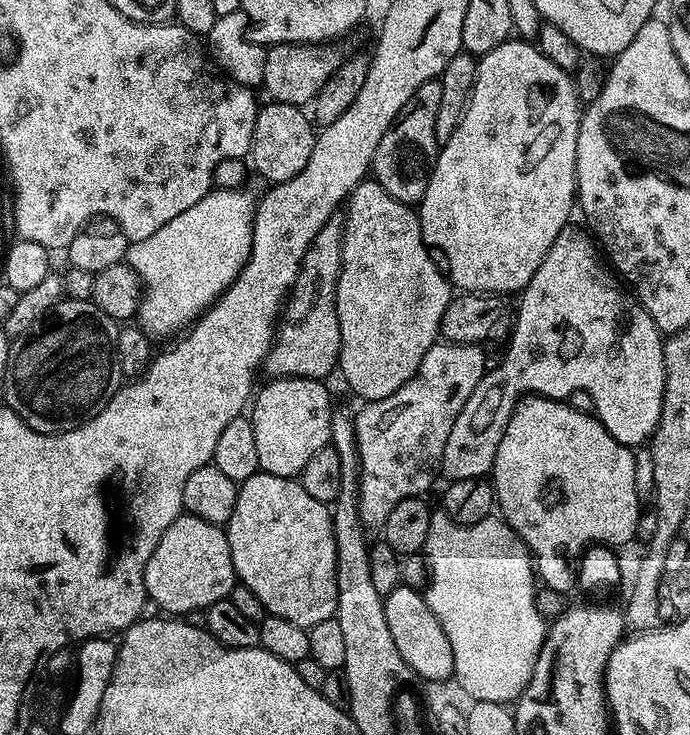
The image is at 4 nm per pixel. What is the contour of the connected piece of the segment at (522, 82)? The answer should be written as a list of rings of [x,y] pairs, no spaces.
[[[524,38],[503,40],[476,60],[476,81],[468,107],[454,134],[439,145],[426,194],[418,205],[424,242],[444,255],[446,275],[461,293],[523,292],[554,246],[554,238],[569,227],[578,200],[576,143],[582,115],[571,78]]]

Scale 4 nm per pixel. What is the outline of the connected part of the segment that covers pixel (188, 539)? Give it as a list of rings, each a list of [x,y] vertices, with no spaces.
[[[181,514],[162,534],[144,571],[148,600],[165,608],[168,614],[199,613],[214,602],[229,599],[237,583],[227,531],[219,524],[187,514]]]

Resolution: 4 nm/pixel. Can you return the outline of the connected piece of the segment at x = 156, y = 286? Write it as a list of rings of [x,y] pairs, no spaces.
[[[259,178],[249,179],[242,188],[216,188],[207,192],[202,202],[194,202],[190,210],[185,210],[178,214],[178,218],[166,222],[162,230],[150,234],[150,238],[129,243],[126,263],[136,272],[136,277],[142,285],[138,324],[149,337],[172,338],[183,333],[236,281],[252,253],[254,214],[265,188],[265,181]]]

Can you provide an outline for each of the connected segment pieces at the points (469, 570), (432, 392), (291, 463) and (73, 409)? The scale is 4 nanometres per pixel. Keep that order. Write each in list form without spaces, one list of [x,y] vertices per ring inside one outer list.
[[[443,510],[433,511],[430,518],[430,534],[422,556],[428,559],[428,588],[423,589],[424,601],[434,610],[434,618],[442,622],[446,638],[450,638],[450,650],[454,650],[454,680],[473,701],[485,700],[508,704],[520,699],[525,686],[534,674],[534,662],[548,635],[548,624],[536,605],[538,576],[534,571],[534,557],[524,541],[512,527],[495,515],[482,522],[456,524]]]
[[[437,342],[426,350],[426,358],[422,358],[422,366],[403,384],[390,398],[369,400],[363,405],[360,413],[355,413],[356,445],[360,459],[360,493],[358,494],[358,514],[365,529],[383,529],[386,518],[390,518],[390,510],[398,506],[398,502],[406,502],[406,498],[423,497],[424,491],[438,477],[440,459],[446,450],[446,438],[450,438],[450,426],[454,426],[454,418],[462,414],[462,406],[466,406],[466,398],[474,394],[474,386],[485,374],[485,349],[478,344],[450,344]]]
[[[285,376],[272,378],[264,389],[255,393],[250,404],[250,419],[254,426],[254,442],[258,446],[258,462],[260,471],[275,476],[299,477],[302,466],[318,454],[318,450],[329,447],[332,439],[332,396],[328,393],[324,380],[307,380],[301,376]]]
[[[61,299],[32,331],[15,337],[8,349],[8,365],[2,378],[3,403],[18,414],[35,432],[65,432],[97,416],[122,386],[116,361],[117,321],[111,320],[91,300]]]

